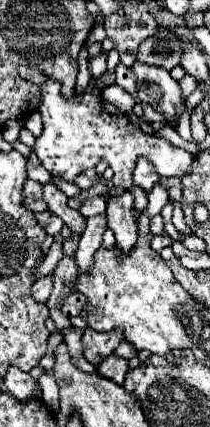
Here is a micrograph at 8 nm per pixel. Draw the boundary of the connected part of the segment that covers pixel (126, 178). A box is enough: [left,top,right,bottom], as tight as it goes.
[19,68,193,188]

